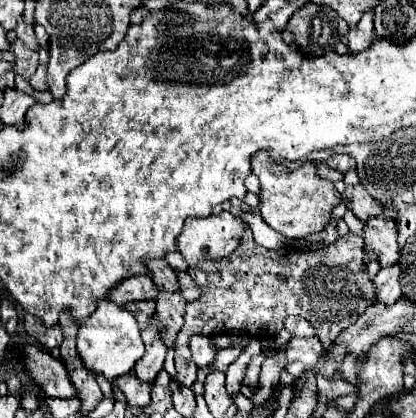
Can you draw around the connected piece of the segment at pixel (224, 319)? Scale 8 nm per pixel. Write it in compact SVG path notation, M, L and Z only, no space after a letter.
M245 229L245 237L241 239L241 245L225 259L221 261L201 261L199 267L195 267L189 275L195 279L197 285L201 285L203 295L199 301L187 305L185 325L181 333L177 335L177 349L175 349L175 365L177 365L177 381L181 385L191 387L197 379L197 365L191 359L189 351L189 339L193 335L215 335L215 333L243 333L253 339L273 339L281 333L285 317L287 315L301 315L305 317L317 331L317 337L323 345L323 349L329 349L333 339L349 327L375 299L373 283L367 277L367 265L363 261L363 249L361 249L361 237L347 233L339 237L329 247L317 249L317 251L297 251L297 249L277 249L269 251L259 245L255 245L251 229Z

